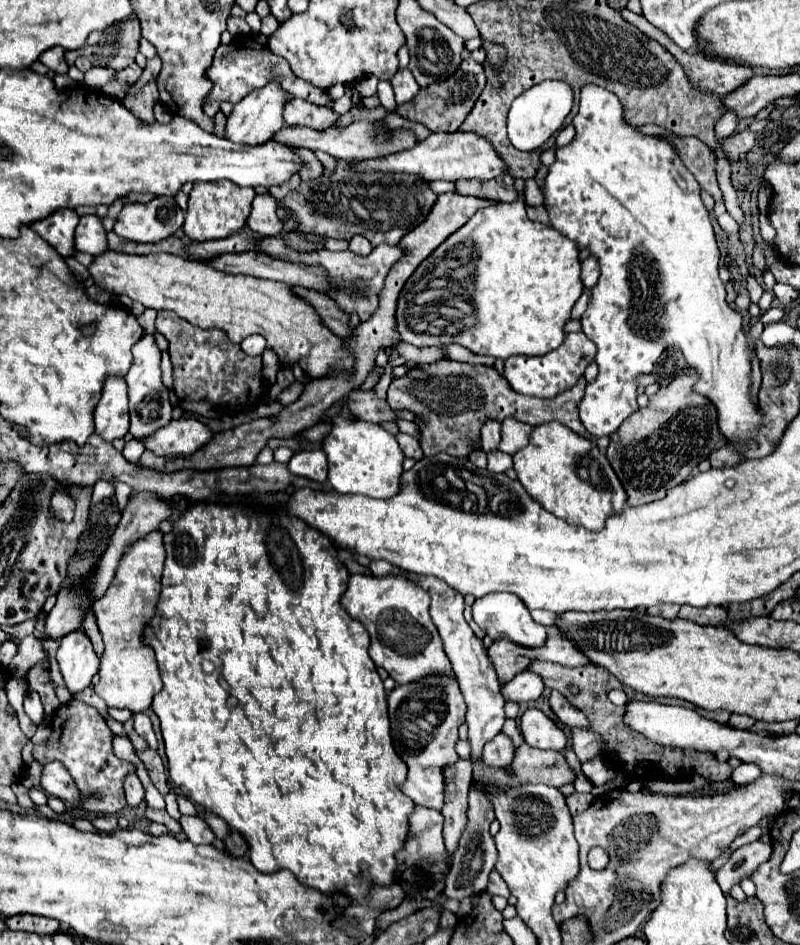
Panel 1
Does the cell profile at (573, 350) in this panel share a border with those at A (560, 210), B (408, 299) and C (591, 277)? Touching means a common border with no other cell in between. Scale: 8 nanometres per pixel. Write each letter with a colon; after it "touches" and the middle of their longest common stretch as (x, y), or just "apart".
A: touches (593, 342)
B: touches (538, 355)
C: apart

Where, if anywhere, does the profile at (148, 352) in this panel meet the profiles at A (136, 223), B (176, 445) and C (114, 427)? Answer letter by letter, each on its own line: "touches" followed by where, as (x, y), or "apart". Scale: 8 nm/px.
A: apart
B: touches (157, 431)
C: touches (128, 402)

